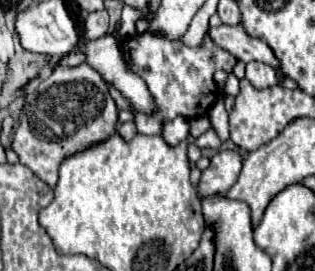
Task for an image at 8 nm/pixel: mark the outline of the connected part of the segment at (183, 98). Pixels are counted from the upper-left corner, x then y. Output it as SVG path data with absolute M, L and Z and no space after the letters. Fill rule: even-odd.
M139 34L123 42L123 52L125 52L125 60L129 60L133 72L137 72L145 80L149 92L153 94L159 106L159 112L155 116L135 114L135 124L141 134L159 134L161 122L173 120L175 116L185 116L185 118L195 118L199 114L205 116L217 98L217 84L213 80L215 70L223 68L225 72L231 72L233 66L237 64L237 58L227 50L215 46L209 34L205 36L203 44L197 48L185 46L181 40L169 42L149 34Z

